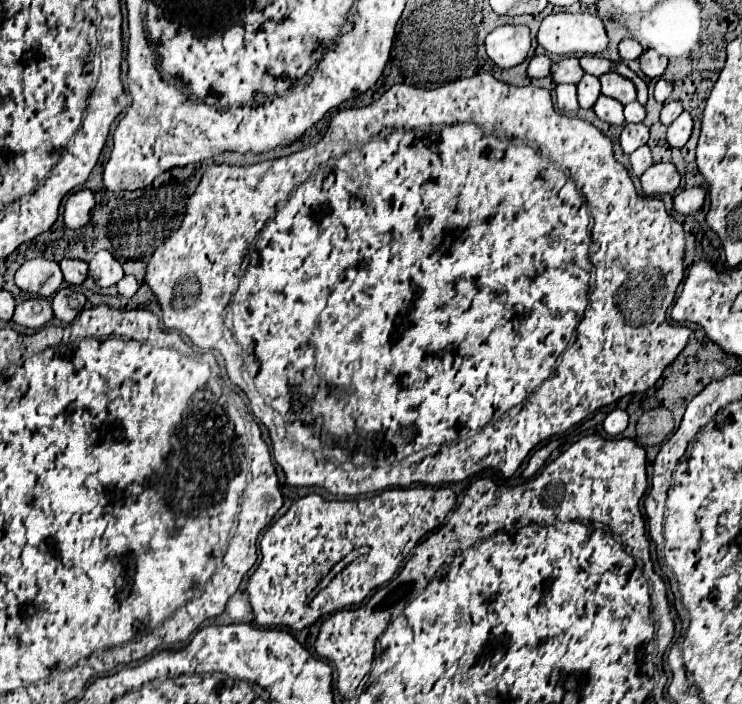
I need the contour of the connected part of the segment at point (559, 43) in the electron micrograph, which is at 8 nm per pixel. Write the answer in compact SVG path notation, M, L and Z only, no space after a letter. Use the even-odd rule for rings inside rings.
M558 12L546 16L540 24L536 40L546 52L558 56L598 54L608 46L602 20L588 12Z

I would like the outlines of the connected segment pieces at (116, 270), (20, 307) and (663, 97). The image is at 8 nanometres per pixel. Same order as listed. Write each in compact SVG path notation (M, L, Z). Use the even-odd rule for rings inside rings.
M100 250L90 262L88 262L88 274L94 278L94 282L100 288L108 288L114 286L118 280L122 280L124 272L122 266L118 264L118 260L108 252L108 250Z
M30 298L24 300L20 304L16 304L12 322L24 326L24 328L32 328L32 330L40 330L42 326L46 326L50 320L54 318L50 302L46 298Z
M660 78L660 80L656 82L656 88L654 88L654 98L656 98L658 102L666 102L670 94L672 94L672 82Z

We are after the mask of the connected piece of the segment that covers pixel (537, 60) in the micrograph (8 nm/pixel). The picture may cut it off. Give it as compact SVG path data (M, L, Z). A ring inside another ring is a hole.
M534 56L528 64L528 76L530 78L544 78L550 74L552 60L548 56Z

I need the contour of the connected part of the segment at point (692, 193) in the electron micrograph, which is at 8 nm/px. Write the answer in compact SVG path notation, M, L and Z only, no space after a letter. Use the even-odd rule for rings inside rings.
M692 186L692 188L684 188L676 198L674 198L674 208L680 214L692 214L696 212L706 198L706 188L702 186Z

